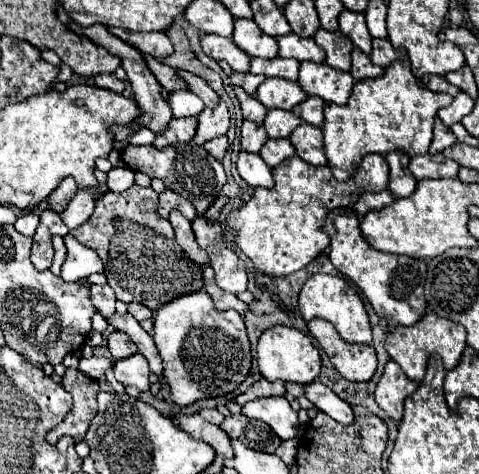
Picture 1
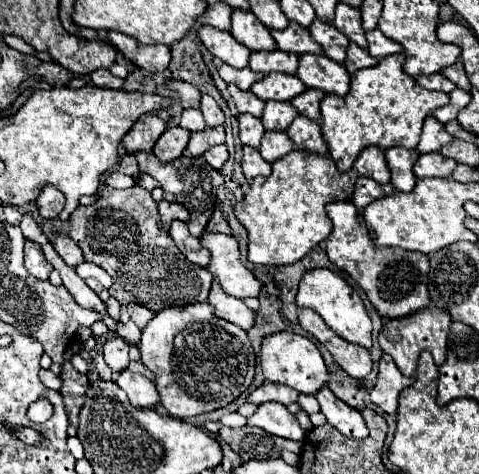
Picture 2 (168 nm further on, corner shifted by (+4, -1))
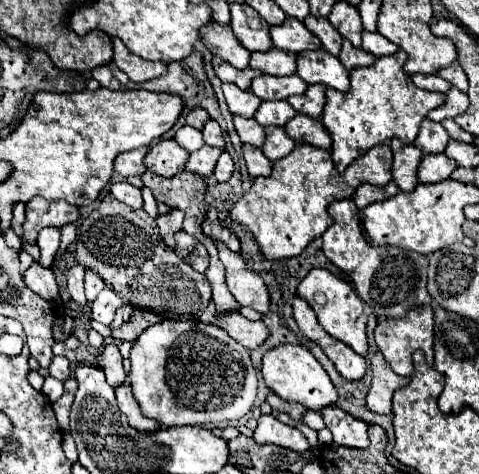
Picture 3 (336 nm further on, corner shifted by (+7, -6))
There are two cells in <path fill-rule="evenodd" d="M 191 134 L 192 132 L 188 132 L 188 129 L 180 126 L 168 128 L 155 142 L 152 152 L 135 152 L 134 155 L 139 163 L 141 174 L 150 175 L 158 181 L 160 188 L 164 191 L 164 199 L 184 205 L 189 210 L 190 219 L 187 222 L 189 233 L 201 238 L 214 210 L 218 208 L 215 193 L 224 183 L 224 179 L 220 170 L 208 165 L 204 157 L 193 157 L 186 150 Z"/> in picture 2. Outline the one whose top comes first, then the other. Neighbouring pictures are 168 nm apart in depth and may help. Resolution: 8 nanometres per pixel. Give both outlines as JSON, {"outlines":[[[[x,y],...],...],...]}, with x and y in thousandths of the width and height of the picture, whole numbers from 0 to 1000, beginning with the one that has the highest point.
{"outlines":[[[[376,266],[351,270],[324,300],[317,323],[336,340],[363,340],[388,319],[399,283]]],[[[392,316],[380,323],[380,331],[351,342],[336,340],[317,321],[282,321],[280,327],[290,344],[294,367],[313,369],[330,382],[334,397],[342,403],[342,420],[384,432],[395,443],[397,462],[390,468],[395,492],[420,502],[447,443],[455,439],[449,407],[453,407],[453,397],[468,386],[459,359],[434,348],[422,329],[403,331]]]]}

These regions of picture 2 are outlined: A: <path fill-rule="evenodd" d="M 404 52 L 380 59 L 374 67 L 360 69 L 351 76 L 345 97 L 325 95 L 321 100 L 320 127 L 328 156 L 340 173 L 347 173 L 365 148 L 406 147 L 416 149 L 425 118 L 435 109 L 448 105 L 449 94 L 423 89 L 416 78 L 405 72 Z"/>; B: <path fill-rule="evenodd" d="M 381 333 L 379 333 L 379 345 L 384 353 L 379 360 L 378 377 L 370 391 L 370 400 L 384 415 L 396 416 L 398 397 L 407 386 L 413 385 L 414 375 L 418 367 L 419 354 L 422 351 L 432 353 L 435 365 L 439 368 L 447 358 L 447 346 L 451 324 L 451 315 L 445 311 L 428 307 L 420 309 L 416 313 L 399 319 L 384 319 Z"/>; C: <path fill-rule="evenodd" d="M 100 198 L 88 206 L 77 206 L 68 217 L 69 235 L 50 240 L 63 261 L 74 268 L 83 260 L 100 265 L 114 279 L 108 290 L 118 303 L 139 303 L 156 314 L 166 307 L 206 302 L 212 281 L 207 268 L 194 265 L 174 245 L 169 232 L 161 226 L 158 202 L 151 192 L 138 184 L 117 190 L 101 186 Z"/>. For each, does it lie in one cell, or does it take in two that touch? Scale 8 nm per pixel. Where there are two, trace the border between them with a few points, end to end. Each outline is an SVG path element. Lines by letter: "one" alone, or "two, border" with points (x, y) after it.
A: one
B: two, border (384, 354), (386, 353), (407, 377), (413, 377)
C: two, border (67, 236), (80, 249), (84, 259)

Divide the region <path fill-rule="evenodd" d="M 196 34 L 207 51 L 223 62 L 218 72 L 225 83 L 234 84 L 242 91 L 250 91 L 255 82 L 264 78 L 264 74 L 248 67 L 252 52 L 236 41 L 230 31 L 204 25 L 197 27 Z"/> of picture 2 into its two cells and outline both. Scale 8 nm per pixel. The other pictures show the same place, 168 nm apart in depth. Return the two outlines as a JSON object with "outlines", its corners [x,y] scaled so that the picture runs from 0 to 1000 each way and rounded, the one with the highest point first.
{"outlines":[[[[436,53],[411,57],[413,84],[432,101],[445,120],[457,122],[466,133],[507,146],[520,137],[524,108],[493,86],[480,65],[459,65]]],[[[466,133],[455,146],[457,160],[474,177],[489,177],[505,192],[522,192],[524,181],[551,165],[551,156],[524,148],[518,139],[507,146],[491,146],[474,133]]]]}

